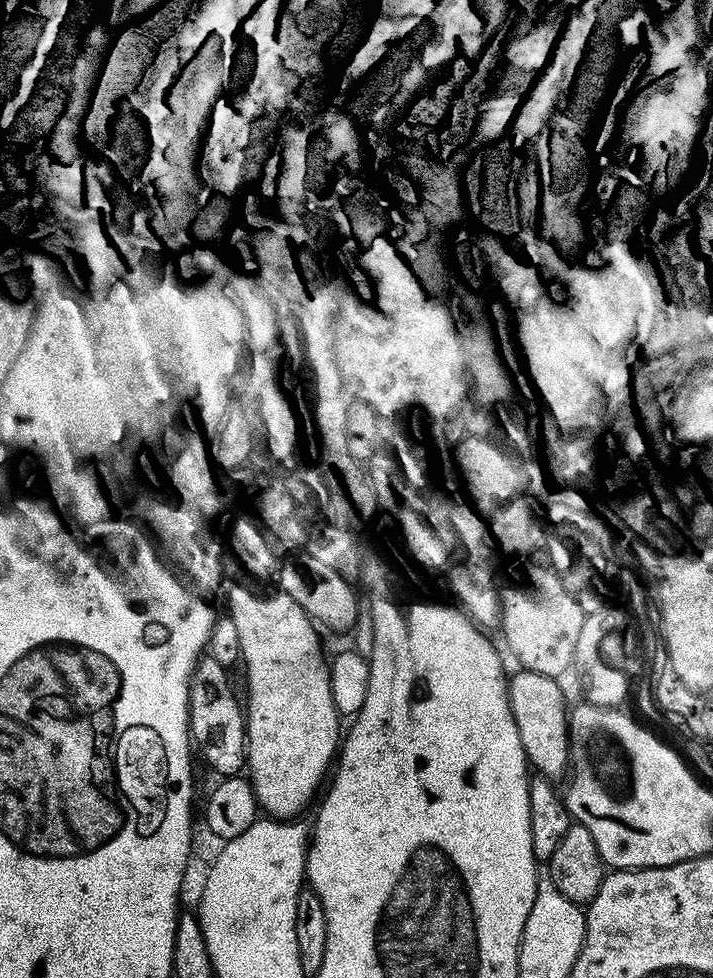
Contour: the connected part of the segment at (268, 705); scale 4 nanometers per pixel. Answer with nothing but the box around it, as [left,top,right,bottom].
[228,584,342,818]

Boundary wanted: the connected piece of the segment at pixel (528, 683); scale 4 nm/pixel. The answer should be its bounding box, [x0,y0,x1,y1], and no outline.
[508,670,568,777]

